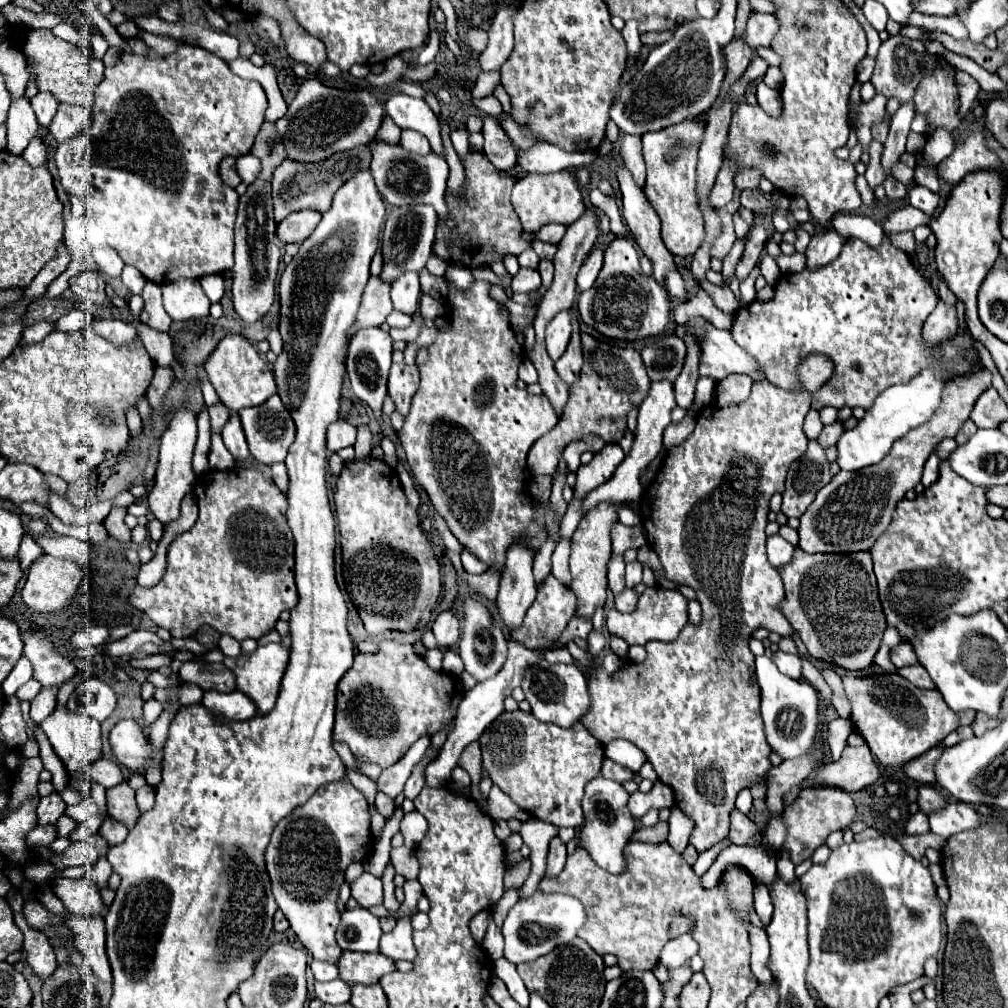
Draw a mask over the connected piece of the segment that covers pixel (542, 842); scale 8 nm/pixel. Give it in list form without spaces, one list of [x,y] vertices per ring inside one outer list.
[[[531,818],[529,822],[525,822],[521,826],[521,836],[523,842],[531,848],[531,874],[525,880],[525,884],[519,890],[519,898],[527,898],[529,894],[535,892],[539,880],[545,876],[545,862],[547,862],[547,848],[549,848],[549,840],[555,838],[559,832],[559,828],[555,828],[553,824],[541,822]]]

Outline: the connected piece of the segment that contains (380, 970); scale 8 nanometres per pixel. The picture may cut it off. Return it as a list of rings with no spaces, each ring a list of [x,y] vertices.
[[[343,952],[339,960],[339,978],[349,984],[377,984],[391,972],[395,972],[395,962],[381,952]]]

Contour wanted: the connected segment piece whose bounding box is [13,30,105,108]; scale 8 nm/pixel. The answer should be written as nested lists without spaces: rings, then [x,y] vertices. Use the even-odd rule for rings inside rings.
[[[21,30],[19,34],[13,34],[13,40],[21,48],[25,60],[33,64],[33,76],[39,92],[51,92],[63,104],[79,104],[85,108],[93,108],[95,88],[101,82],[105,68],[101,60],[89,58],[85,50],[67,44],[51,30]]]

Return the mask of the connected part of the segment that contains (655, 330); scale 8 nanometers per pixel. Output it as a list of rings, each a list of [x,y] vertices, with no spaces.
[[[616,236],[605,250],[605,264],[593,288],[581,292],[577,302],[579,318],[593,326],[607,338],[635,342],[643,338],[657,336],[665,330],[671,314],[671,304],[667,292],[653,276],[645,276],[639,268],[639,254],[633,246],[633,240]]]

